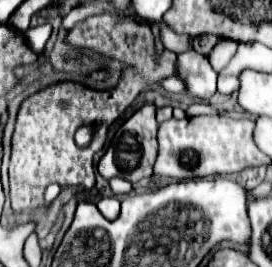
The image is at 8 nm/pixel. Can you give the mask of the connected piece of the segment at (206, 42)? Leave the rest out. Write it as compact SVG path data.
M201 36L201 38L195 38L195 40L193 40L193 48L195 48L197 52L209 54L211 48L213 48L219 40L221 40L221 38L217 38L217 36Z

